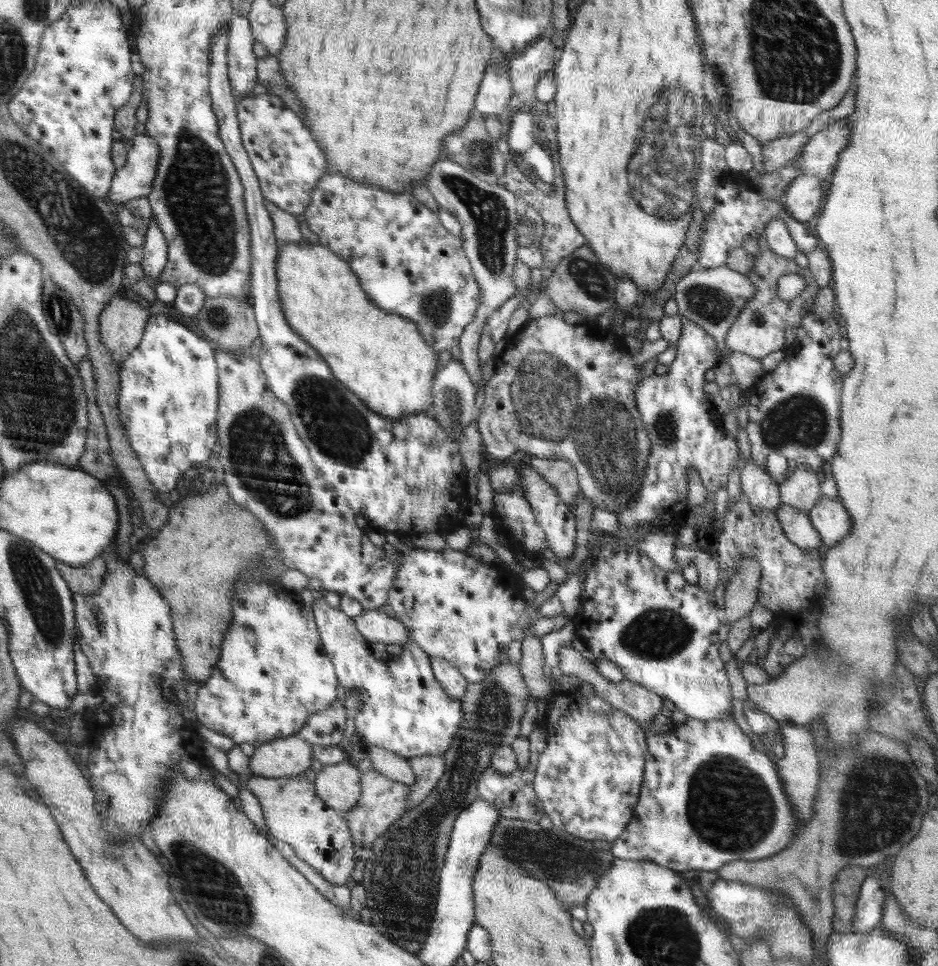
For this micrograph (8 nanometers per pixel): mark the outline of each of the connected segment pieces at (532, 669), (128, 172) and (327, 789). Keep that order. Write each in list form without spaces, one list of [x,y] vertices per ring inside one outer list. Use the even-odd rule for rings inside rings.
[[[530,634],[521,643],[520,668],[523,669],[524,680],[526,680],[527,687],[531,688],[533,698],[538,700],[553,695],[554,689],[550,686],[549,679],[544,676],[542,671],[545,661],[540,638]]]
[[[146,134],[135,135],[133,145],[128,149],[125,165],[117,169],[109,192],[108,199],[118,208],[127,200],[147,196],[152,190],[159,161],[157,142]]]
[[[353,757],[344,762],[324,765],[318,772],[315,792],[332,809],[347,813],[362,798],[362,772]]]

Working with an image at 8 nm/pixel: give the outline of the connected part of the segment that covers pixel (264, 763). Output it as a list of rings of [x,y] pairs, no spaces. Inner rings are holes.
[[[298,734],[276,739],[255,748],[250,756],[250,777],[270,779],[300,776],[312,766],[312,744]]]

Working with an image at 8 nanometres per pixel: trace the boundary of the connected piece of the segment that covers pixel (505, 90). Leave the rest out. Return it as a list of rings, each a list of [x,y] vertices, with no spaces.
[[[488,70],[488,76],[484,76],[484,84],[480,84],[475,109],[479,110],[484,116],[489,114],[499,116],[507,108],[511,96],[510,76],[506,76],[506,72]]]

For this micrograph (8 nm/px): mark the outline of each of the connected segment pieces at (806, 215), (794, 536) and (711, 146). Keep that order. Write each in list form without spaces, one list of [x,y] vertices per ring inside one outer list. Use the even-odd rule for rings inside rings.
[[[802,173],[789,184],[782,203],[797,221],[806,223],[818,212],[822,195],[822,179]]]
[[[781,503],[774,510],[784,531],[784,536],[803,549],[821,549],[819,532],[812,526],[809,516],[800,509]]]
[[[704,134],[697,155],[700,170],[695,182],[695,204],[702,209],[703,216],[709,218],[714,210],[716,187],[722,177],[728,174],[725,147],[715,138]]]

